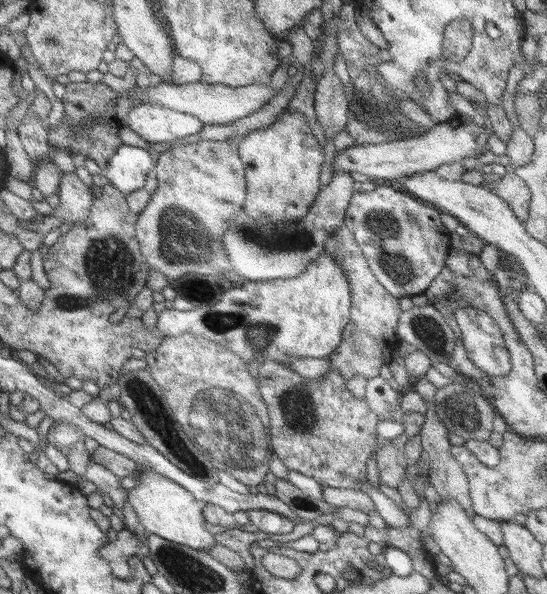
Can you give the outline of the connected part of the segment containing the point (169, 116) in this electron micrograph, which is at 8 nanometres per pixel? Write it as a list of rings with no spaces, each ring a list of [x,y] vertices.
[[[140,104],[129,109],[127,126],[149,143],[174,142],[200,134],[206,124],[196,116],[174,111],[158,104]]]

